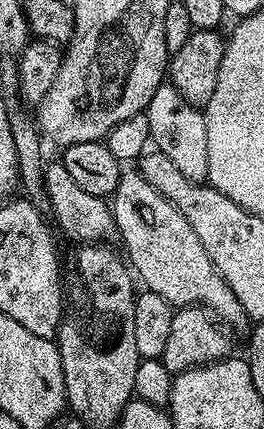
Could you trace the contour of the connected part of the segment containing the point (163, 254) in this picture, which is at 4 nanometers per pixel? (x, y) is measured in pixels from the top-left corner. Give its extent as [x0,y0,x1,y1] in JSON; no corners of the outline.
[109,169,245,327]

